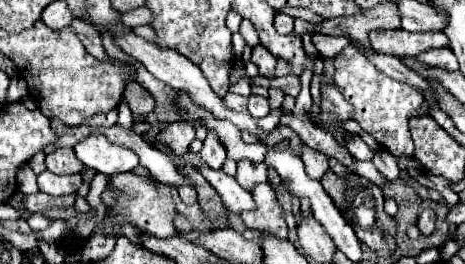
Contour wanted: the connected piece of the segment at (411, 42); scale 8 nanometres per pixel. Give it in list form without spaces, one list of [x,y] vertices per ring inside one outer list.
[[[371,30],[371,48],[379,54],[417,56],[429,48],[445,48],[449,44],[443,32],[405,32],[405,30]]]

